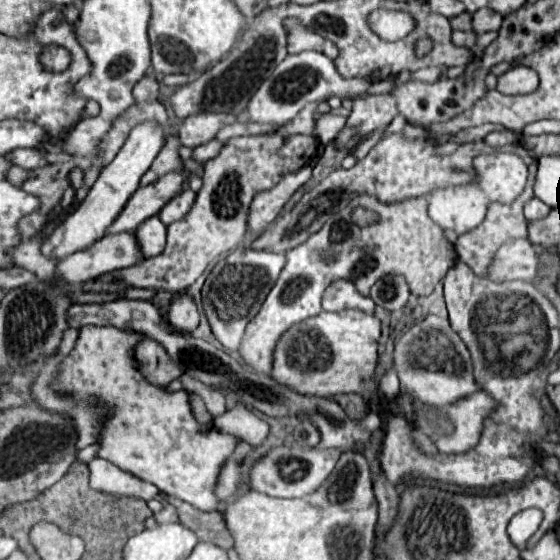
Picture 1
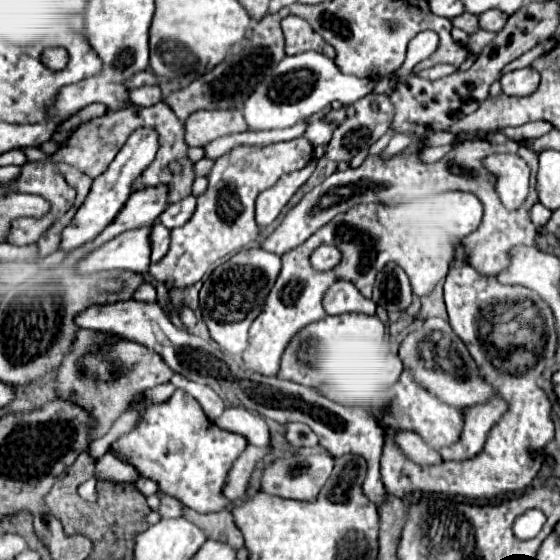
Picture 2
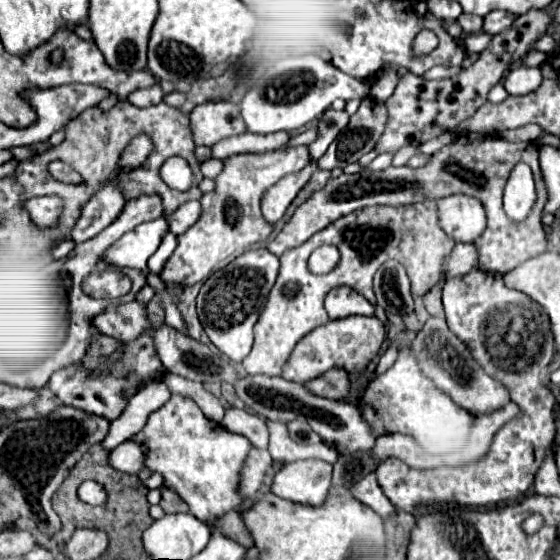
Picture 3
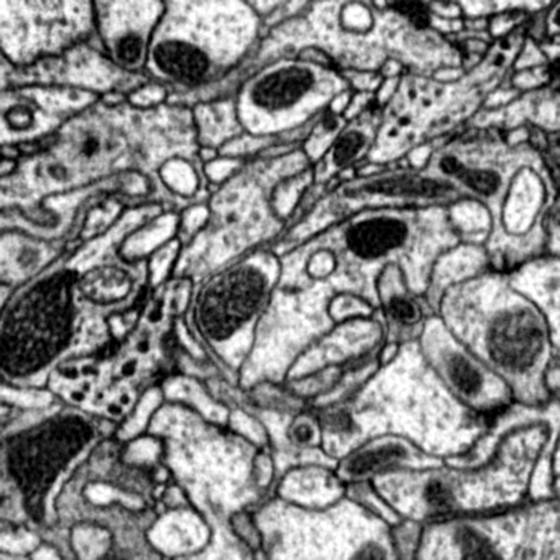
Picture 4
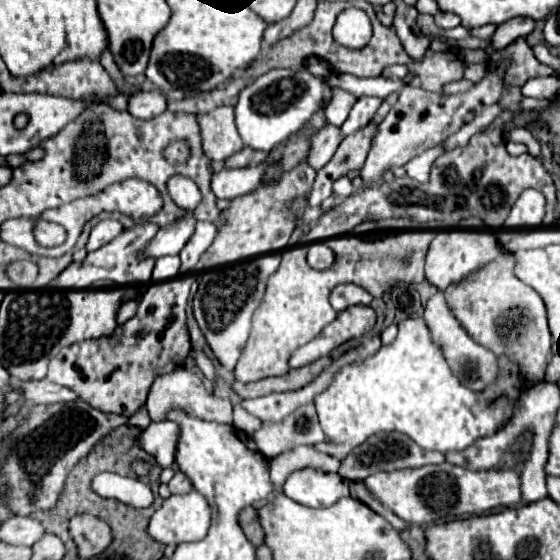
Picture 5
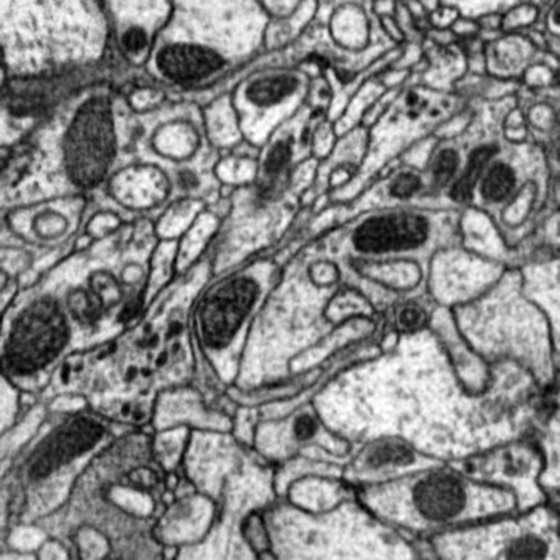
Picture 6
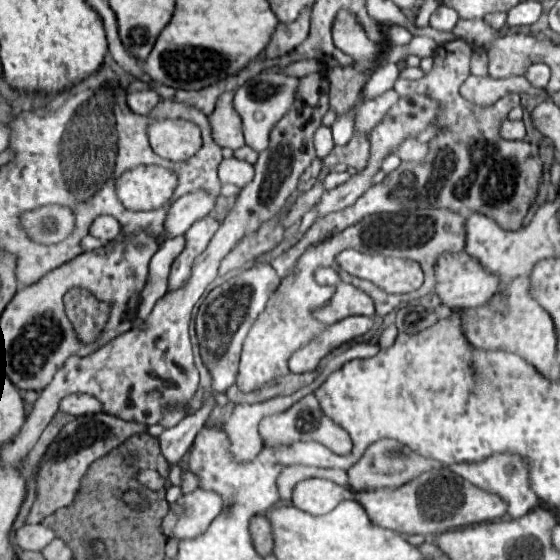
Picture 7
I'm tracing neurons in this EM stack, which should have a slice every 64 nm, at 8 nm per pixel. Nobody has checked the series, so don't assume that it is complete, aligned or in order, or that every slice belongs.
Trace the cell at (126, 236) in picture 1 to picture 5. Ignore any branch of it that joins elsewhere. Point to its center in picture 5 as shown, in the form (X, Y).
(168, 242)

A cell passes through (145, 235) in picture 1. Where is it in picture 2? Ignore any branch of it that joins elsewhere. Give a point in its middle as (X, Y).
(161, 243)

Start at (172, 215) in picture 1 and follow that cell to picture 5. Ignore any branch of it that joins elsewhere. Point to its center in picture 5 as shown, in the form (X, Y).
(207, 232)

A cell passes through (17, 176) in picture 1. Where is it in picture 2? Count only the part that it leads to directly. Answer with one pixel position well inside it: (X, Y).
(8, 174)

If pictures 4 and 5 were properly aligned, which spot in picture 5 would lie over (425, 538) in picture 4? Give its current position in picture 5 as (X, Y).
(425, 535)

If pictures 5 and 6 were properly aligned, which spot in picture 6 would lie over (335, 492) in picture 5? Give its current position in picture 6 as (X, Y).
(335, 495)

